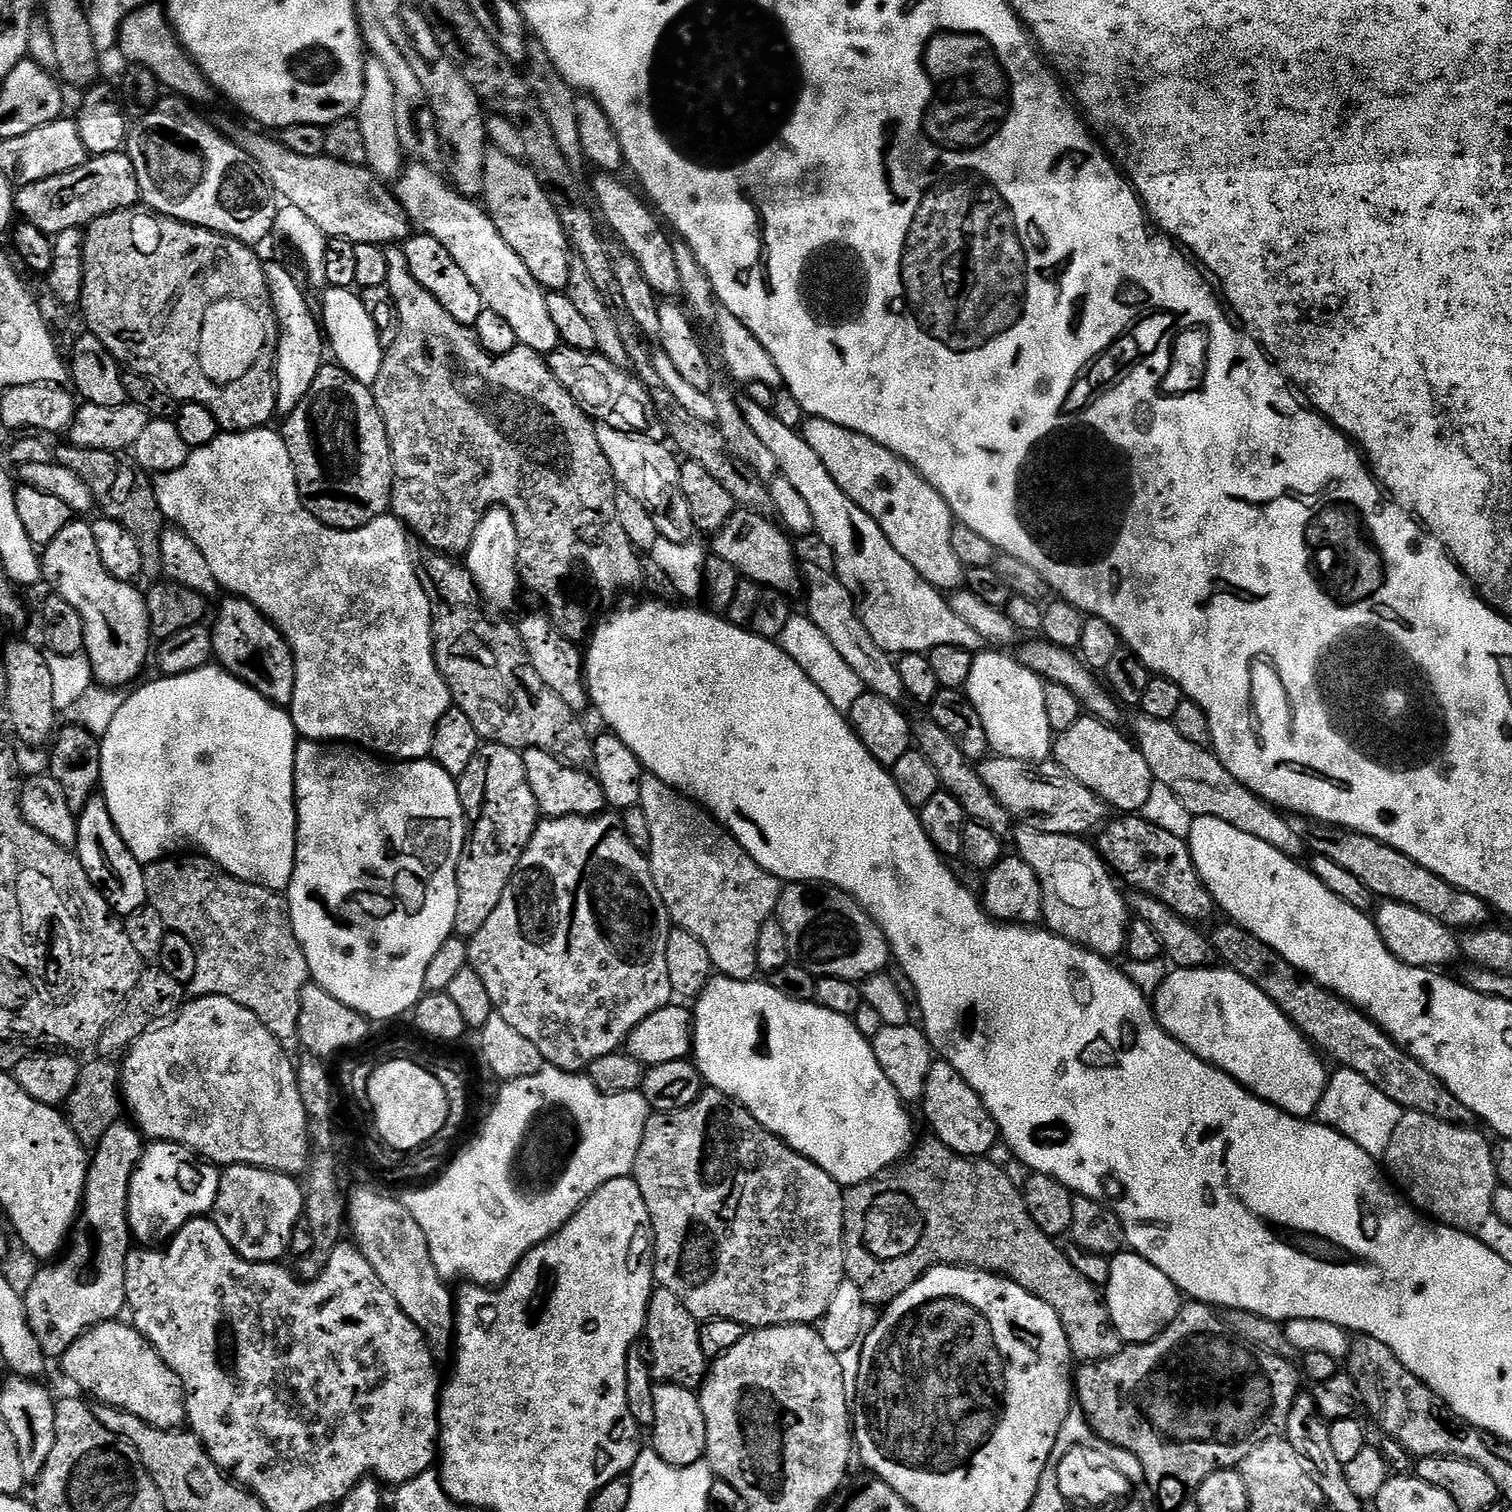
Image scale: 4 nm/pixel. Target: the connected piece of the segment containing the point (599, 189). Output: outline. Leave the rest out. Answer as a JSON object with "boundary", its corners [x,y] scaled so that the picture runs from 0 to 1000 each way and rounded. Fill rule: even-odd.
{"boundary":[[[394,115],[392,119],[392,130],[394,135],[399,142],[399,146],[402,147],[403,153],[407,155],[407,158],[413,164],[419,168],[419,173],[422,173],[425,181],[427,181],[427,187],[434,192],[435,196],[447,197],[450,196],[450,187],[448,187],[448,178],[446,176],[446,168],[444,167],[444,159],[439,155],[437,145],[432,140],[432,138],[427,134],[427,130],[420,124],[415,124],[410,120],[411,117],[407,115]]]}

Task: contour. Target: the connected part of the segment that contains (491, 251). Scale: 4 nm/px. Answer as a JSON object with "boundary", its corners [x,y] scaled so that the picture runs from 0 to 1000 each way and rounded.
{"boundary":[[[272,107],[261,120],[262,133],[267,137],[271,146],[280,155],[290,157],[290,160],[295,163],[300,173],[303,173],[305,179],[311,183],[313,192],[319,194],[321,204],[335,210],[335,214],[340,218],[342,228],[347,228],[351,231],[358,234],[371,229],[369,218],[361,206],[360,191],[358,190],[353,181],[348,179],[348,173],[345,173],[345,171],[337,165],[335,157],[329,155],[329,149],[327,149],[322,140],[314,132],[304,129],[288,113],[288,110]]]}

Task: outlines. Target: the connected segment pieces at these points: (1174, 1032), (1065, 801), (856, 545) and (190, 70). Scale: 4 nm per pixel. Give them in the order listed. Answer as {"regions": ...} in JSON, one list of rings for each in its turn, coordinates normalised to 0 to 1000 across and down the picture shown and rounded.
{"regions":[[[[802,639],[800,640],[778,640],[773,642],[771,649],[769,649],[769,655],[766,655],[766,657],[763,660],[763,669],[765,676],[774,684],[776,688],[778,688],[782,692],[784,692],[784,694],[787,694],[790,698],[795,700],[798,704],[802,704],[804,706],[808,706],[811,710],[813,710],[813,713],[816,713],[823,720],[831,724],[833,728],[837,728],[837,729],[847,733],[849,735],[854,738],[870,739],[870,732],[877,721],[880,711],[879,707],[876,707],[875,702],[876,703],[876,702],[872,698],[871,694],[868,692],[865,686],[860,684],[853,676],[851,670],[843,662],[837,660],[837,657],[835,655],[832,655],[832,652],[829,649],[827,649],[821,644],[817,643],[815,640]]],[[[656,499],[647,503],[647,510],[655,525],[663,530],[670,543],[678,548],[717,554],[720,552],[719,550],[724,551],[733,542],[733,532],[718,522],[716,517],[708,515],[698,504],[683,504]]],[[[493,261],[490,261],[489,265],[491,276],[493,276],[496,284],[499,284],[499,288],[511,298],[514,313],[519,315],[520,319],[522,319],[522,321],[528,324],[528,327],[530,327],[531,331],[536,336],[536,340],[538,342],[539,354],[542,354],[543,358],[550,364],[550,368],[553,370],[552,380],[557,388],[562,390],[563,396],[566,397],[566,405],[569,407],[570,414],[575,417],[575,422],[578,422],[578,425],[581,425],[581,427],[583,427],[583,430],[588,433],[613,433],[616,429],[620,427],[634,427],[644,433],[649,431],[652,425],[646,417],[637,409],[634,409],[634,406],[631,406],[622,390],[612,385],[612,382],[610,382],[610,380],[607,380],[607,377],[604,377],[604,374],[602,374],[602,372],[599,372],[599,369],[597,369],[597,366],[594,366],[594,364],[589,361],[589,356],[583,353],[583,348],[581,348],[581,345],[578,345],[578,343],[575,343],[575,340],[573,340],[570,335],[565,333],[557,324],[557,321],[552,319],[552,316],[549,316],[549,311],[544,308],[544,303],[538,300],[536,292],[533,292],[531,288],[527,284],[526,286],[520,278],[515,278],[513,272],[501,269],[501,266],[499,266]]],[[[99,1],[97,4],[91,4],[91,7],[87,8],[85,11],[79,16],[79,26],[78,27],[78,34],[85,39],[85,43],[91,42],[97,46],[99,46],[99,49],[102,49],[102,52],[104,52],[106,59],[112,60],[120,66],[124,66],[128,69],[133,70],[137,67],[140,63],[142,63],[142,59],[135,50],[135,48],[128,40],[124,35],[121,28],[116,24],[116,19],[114,18],[114,14],[112,13],[111,9],[108,2]]]]}

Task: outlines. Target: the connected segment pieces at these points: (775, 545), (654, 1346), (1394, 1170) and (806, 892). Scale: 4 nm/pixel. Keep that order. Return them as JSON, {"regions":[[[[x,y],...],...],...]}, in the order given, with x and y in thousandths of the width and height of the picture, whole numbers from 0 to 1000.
{"regions":[[[[487,337],[473,353],[472,357],[473,367],[480,369],[480,372],[483,372],[483,374],[485,374],[491,383],[498,384],[499,386],[512,392],[524,393],[530,391],[530,376],[526,374],[526,365],[523,360],[524,358],[513,343],[502,341],[501,339]]],[[[432,851],[425,882],[425,886],[429,886],[427,894],[430,897],[432,913],[462,919],[470,904],[469,900],[464,896],[463,876],[464,874],[460,873],[459,869],[454,866],[454,864],[451,864],[450,860],[444,853]]],[[[929,735],[922,747],[922,753],[919,753],[919,758],[914,766],[917,777],[922,781],[923,785],[931,792],[935,799],[944,803],[950,810],[956,810],[958,812],[973,815],[978,813],[980,808],[987,804],[987,796],[991,785],[987,765],[987,757],[985,754],[984,757],[983,753],[975,747],[974,745],[966,745],[946,739],[946,737]]],[[[542,583],[519,584],[512,606],[517,615],[520,615],[524,637],[530,639],[537,646],[571,649],[575,646],[583,645],[587,635],[589,638],[587,621],[568,597],[557,589]]]]}

